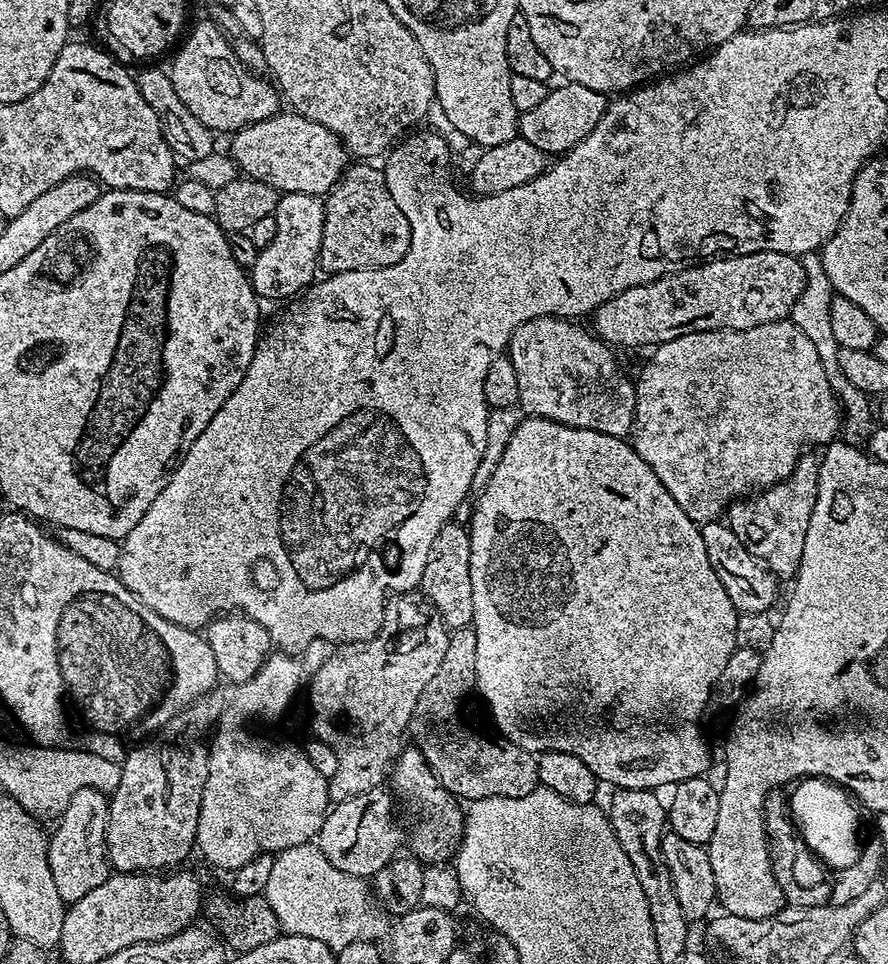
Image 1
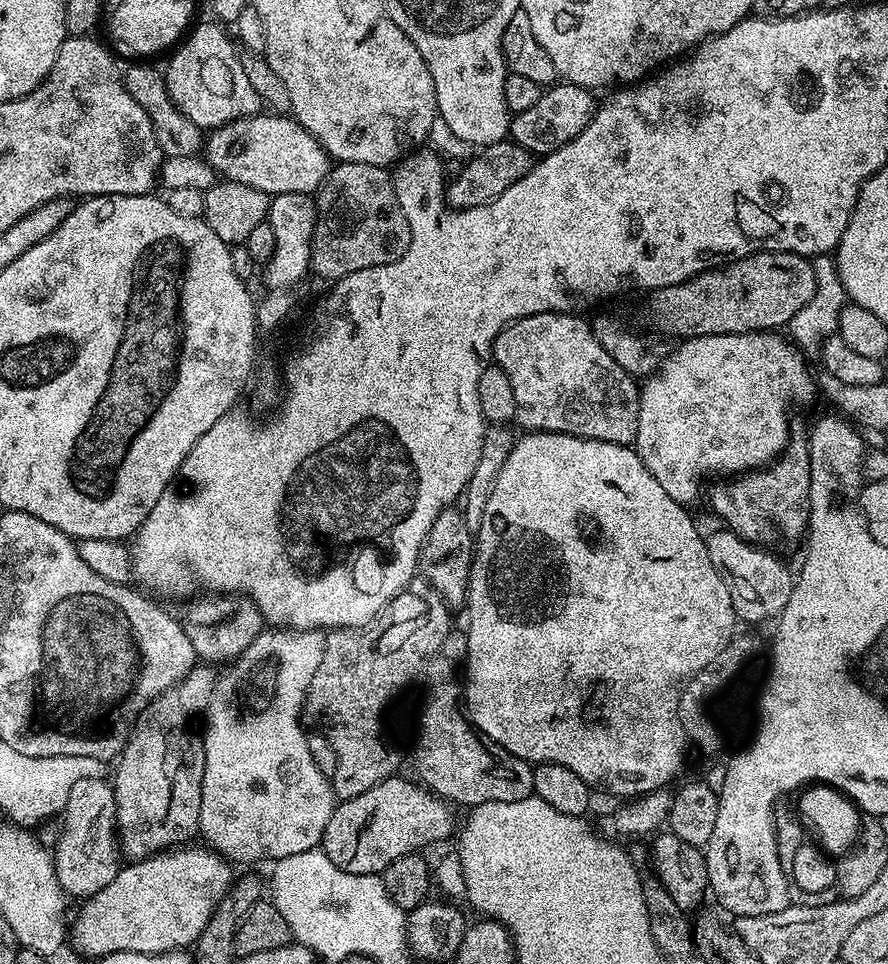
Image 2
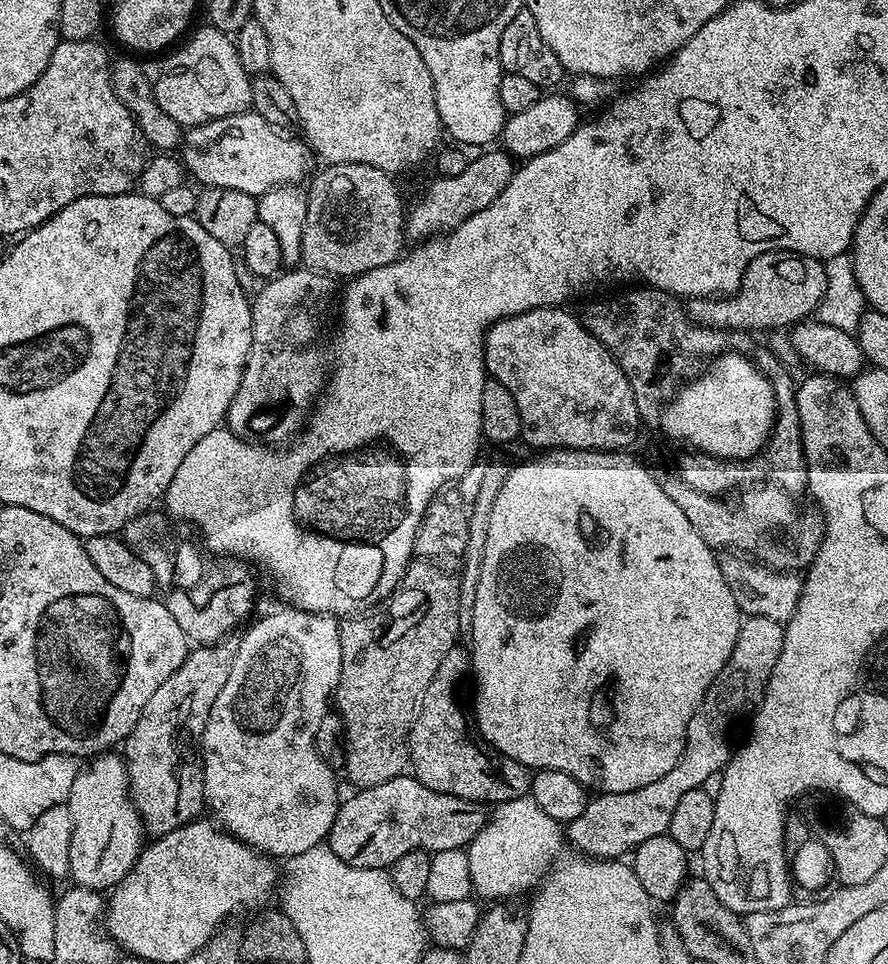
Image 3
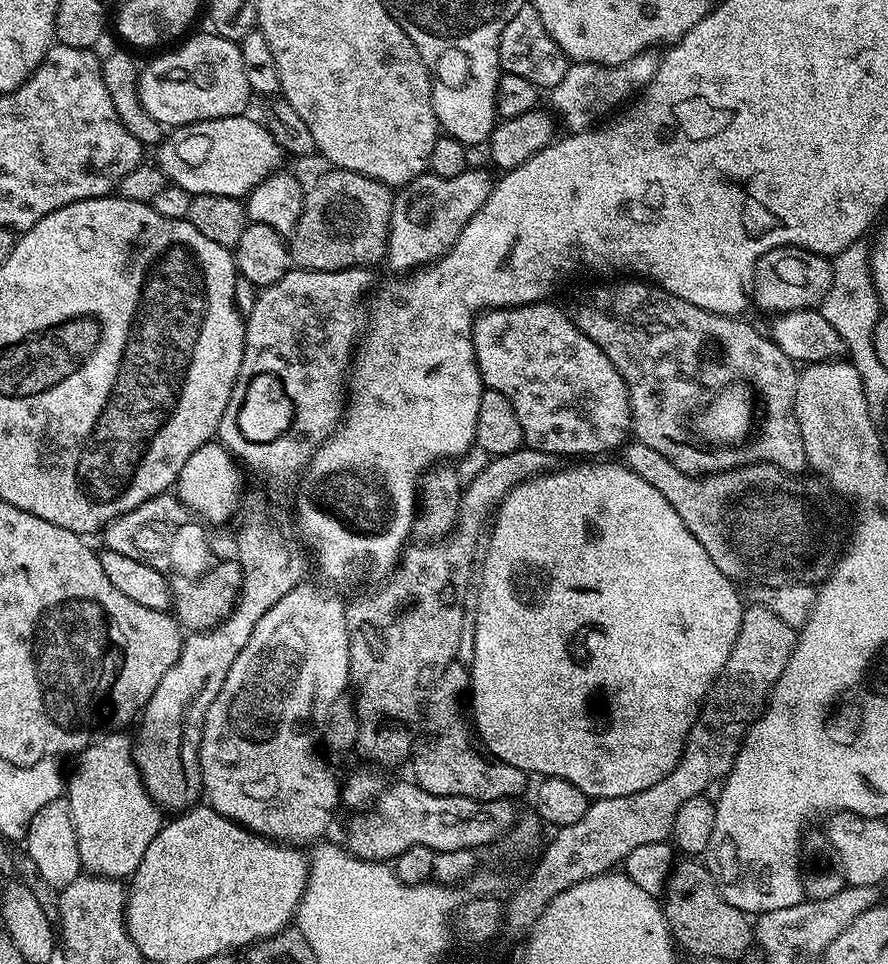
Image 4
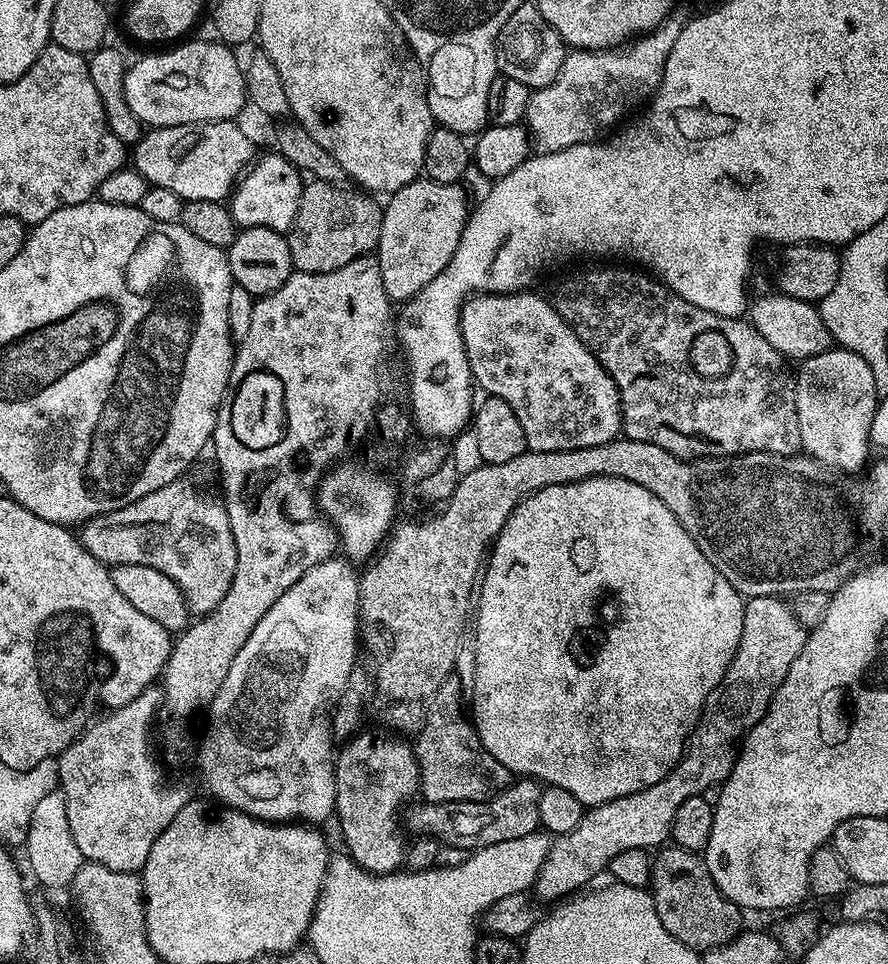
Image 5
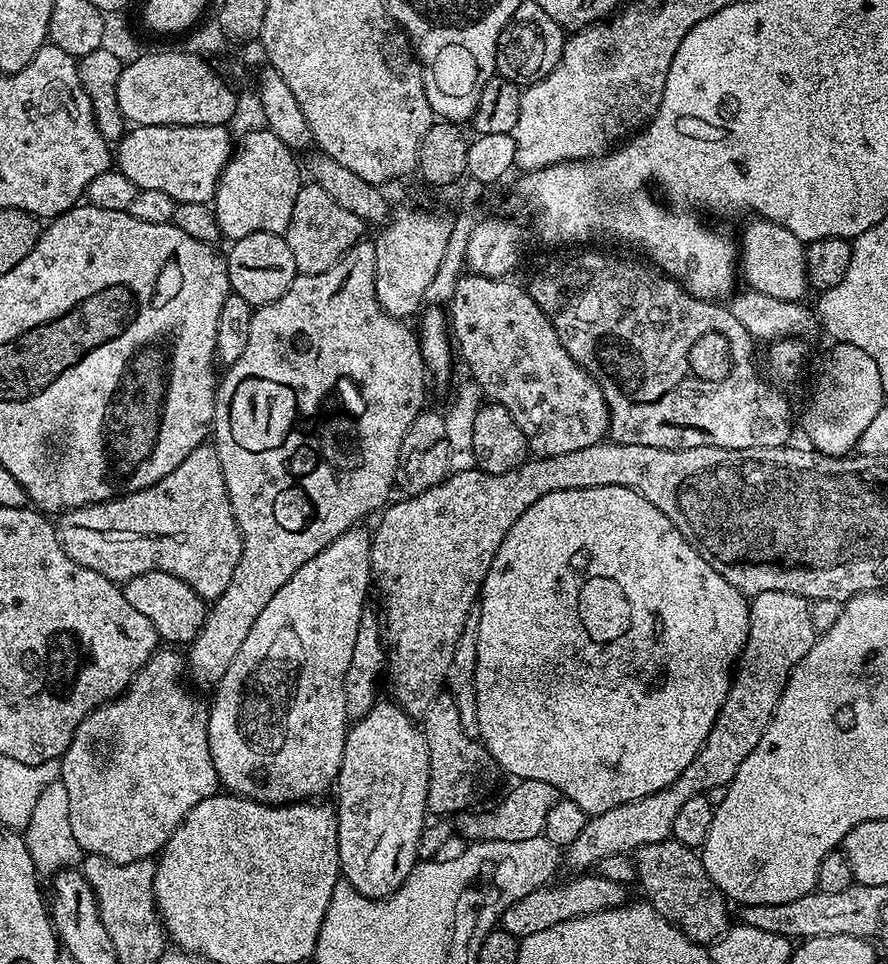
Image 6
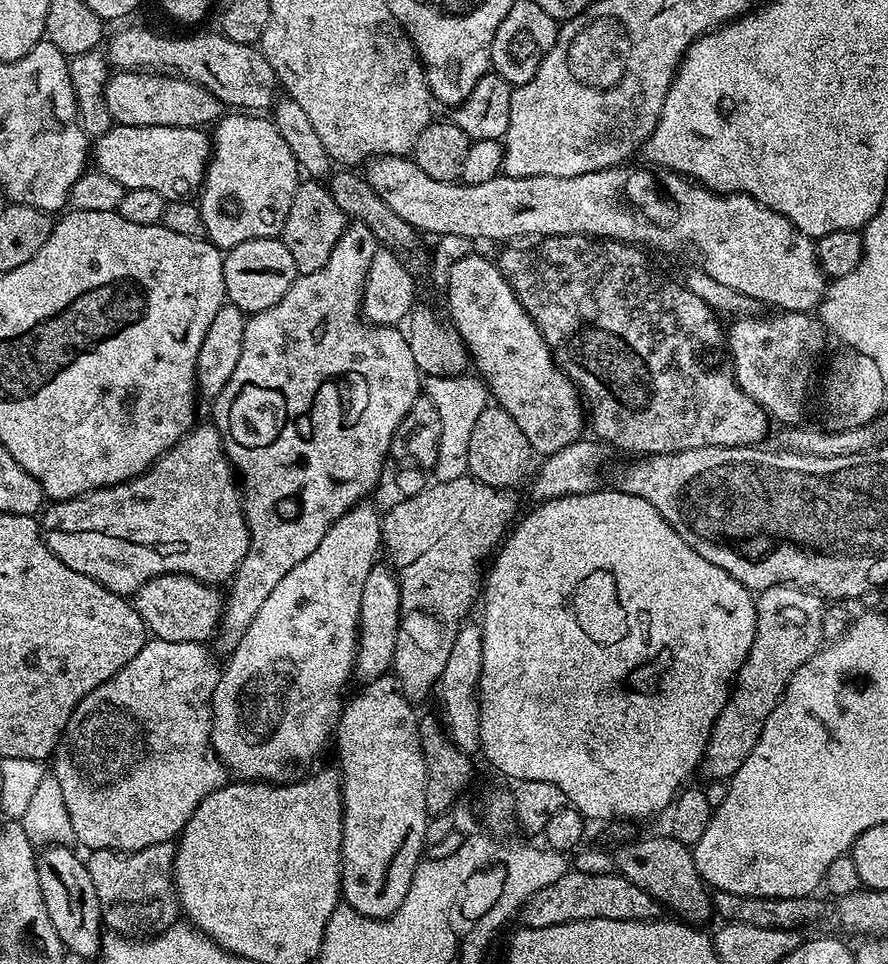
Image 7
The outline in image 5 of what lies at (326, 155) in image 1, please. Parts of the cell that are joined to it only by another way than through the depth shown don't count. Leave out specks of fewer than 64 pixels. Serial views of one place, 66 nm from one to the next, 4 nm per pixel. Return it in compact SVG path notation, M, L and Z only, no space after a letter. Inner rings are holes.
M211 120L205 124L183 124L145 131L140 141L131 149L131 163L149 185L174 190L174 194L181 196L185 202L189 200L227 201L231 197L232 189L236 187L240 177L254 160L252 140L238 125L236 120Z

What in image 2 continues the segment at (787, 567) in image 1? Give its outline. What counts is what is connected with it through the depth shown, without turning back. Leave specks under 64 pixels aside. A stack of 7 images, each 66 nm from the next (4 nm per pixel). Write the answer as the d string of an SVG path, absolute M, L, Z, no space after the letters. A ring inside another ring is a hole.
M793 423L788 434L788 444L784 451L762 468L755 472L745 472L735 478L724 478L712 489L707 489L706 500L712 503L712 508L718 515L724 516L727 531L738 538L747 540L749 544L757 546L772 546L779 536L788 540L796 540L805 535L808 530L808 511L810 510L810 450L808 449L809 433L802 425Z

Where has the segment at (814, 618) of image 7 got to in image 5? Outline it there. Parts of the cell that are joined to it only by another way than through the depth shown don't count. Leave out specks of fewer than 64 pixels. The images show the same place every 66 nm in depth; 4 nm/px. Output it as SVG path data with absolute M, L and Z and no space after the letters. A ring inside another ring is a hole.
M749 596L744 601L744 617L742 618L742 638L738 642L738 650L730 662L728 672L724 675L718 691L711 697L704 709L699 728L696 729L679 764L672 769L662 782L650 786L646 790L638 790L638 794L626 794L622 798L614 798L614 802L606 802L589 807L584 813L582 822L570 830L570 834L558 836L552 840L546 862L538 874L534 885L534 896L537 901L561 901L579 893L599 872L607 869L610 858L622 854L622 850L656 850L671 837L674 826L674 814L678 814L682 802L691 796L703 796L706 786L723 785L728 775L734 770L736 759L748 731L768 712L772 698L786 678L790 666L794 666L794 658L802 654L802 646L808 641L809 629L802 626L796 615L792 613L791 603L779 596Z

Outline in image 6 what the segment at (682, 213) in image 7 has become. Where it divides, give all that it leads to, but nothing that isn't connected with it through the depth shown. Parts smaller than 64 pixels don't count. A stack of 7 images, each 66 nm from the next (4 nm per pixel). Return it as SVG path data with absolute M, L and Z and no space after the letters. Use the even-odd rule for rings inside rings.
M763 218L749 219L744 228L744 237L738 240L738 268L749 289L768 294L781 300L803 301L804 291L809 291L808 275L804 269L805 241L793 232Z

